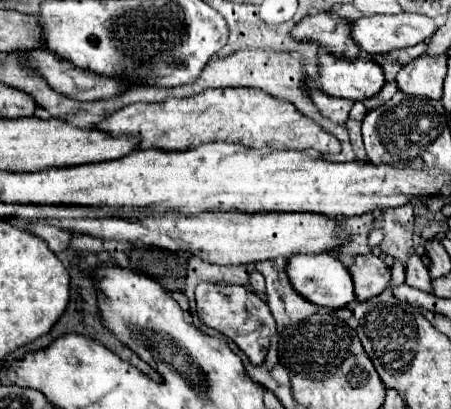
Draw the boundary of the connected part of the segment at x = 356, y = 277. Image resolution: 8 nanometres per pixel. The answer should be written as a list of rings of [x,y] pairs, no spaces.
[[[372,253],[358,255],[348,271],[354,281],[354,293],[358,301],[366,301],[378,293],[382,293],[390,285],[390,269],[384,261]]]

